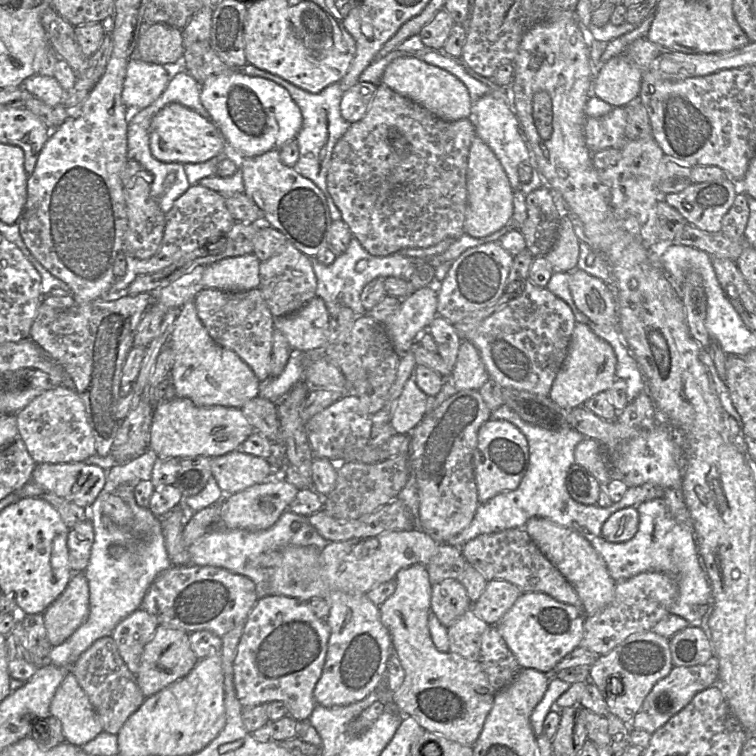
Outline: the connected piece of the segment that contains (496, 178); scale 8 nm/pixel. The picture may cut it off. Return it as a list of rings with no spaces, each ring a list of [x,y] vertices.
[[[478,135],[473,139],[467,168],[468,208],[464,223],[465,232],[482,238],[500,230],[513,215],[513,188],[500,160]]]

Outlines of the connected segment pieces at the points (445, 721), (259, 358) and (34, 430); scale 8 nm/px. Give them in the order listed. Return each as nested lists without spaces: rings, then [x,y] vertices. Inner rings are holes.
[[[413,564],[403,568],[396,574],[395,582],[395,591],[379,606],[381,621],[391,636],[392,654],[398,656],[405,671],[402,686],[391,694],[392,703],[404,716],[413,717],[424,730],[473,747],[493,706],[496,692],[478,661],[470,661],[451,652],[440,652],[433,644],[428,630],[432,585],[426,567]]]
[[[204,288],[194,299],[197,314],[213,340],[220,346],[234,351],[264,383],[271,378],[274,316],[261,290],[223,291]]]
[[[61,385],[33,399],[16,415],[19,436],[36,464],[83,462],[96,454],[85,406],[76,392]]]

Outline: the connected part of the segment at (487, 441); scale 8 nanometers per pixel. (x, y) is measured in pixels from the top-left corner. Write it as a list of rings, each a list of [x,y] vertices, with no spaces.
[[[492,418],[485,422],[479,429],[473,455],[479,504],[489,501],[501,492],[516,489],[526,473],[528,461],[528,441],[514,424]]]

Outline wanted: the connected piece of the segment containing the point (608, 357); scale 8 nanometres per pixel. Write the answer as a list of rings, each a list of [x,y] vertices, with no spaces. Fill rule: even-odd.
[[[576,322],[568,354],[552,384],[549,397],[566,409],[583,406],[586,400],[612,387],[616,379],[616,365],[617,357],[611,345],[599,338],[586,324]]]

